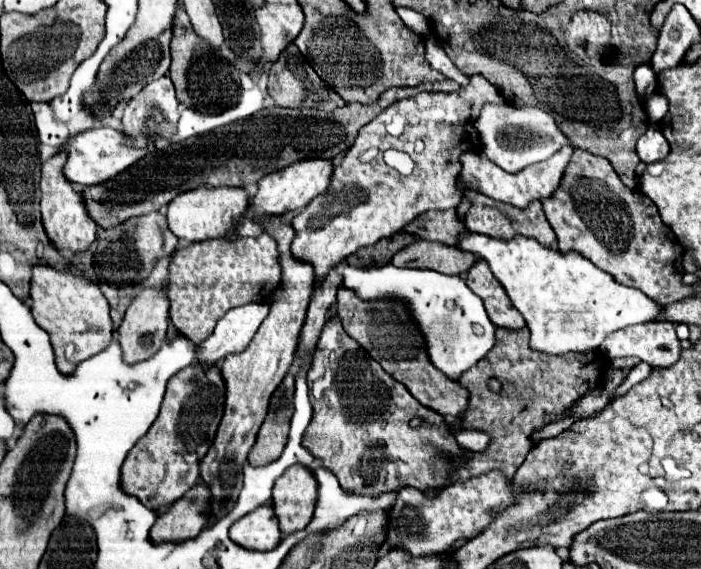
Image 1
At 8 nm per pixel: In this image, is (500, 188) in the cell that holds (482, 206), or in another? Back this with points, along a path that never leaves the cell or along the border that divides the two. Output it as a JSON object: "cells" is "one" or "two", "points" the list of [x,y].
{"cells":"two","points":[[466,190],[473,189],[494,199],[494,201],[502,201],[502,203],[515,205],[520,208]]}

